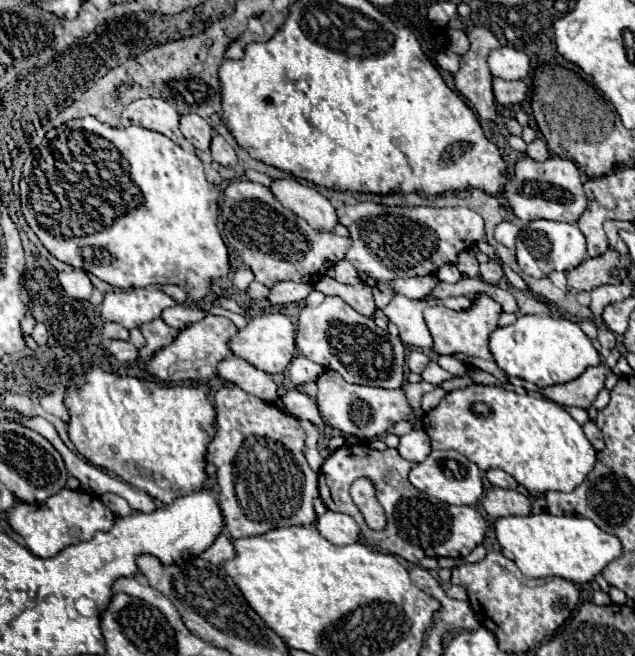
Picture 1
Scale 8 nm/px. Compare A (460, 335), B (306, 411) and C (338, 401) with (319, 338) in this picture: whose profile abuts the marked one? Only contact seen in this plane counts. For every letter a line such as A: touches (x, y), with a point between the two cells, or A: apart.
A: apart
B: apart
C: touches (360, 384)

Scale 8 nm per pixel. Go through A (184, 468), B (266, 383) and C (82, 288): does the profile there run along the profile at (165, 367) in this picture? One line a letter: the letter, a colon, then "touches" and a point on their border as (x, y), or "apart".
A: touches (177, 383)
B: touches (220, 362)
C: apart

